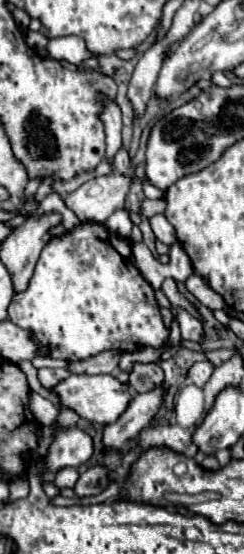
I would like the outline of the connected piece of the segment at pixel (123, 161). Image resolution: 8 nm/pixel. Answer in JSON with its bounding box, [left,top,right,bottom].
[113,147,129,175]

